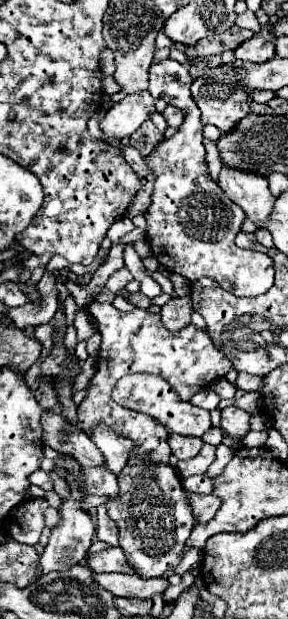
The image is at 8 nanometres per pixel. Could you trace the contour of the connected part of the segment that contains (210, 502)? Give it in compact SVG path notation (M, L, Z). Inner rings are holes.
M185 492L185 496L189 496L189 504L193 504L193 516L199 524L209 522L215 516L217 508L221 506L221 500L217 500L217 496L213 496L213 494L197 496L191 492Z

